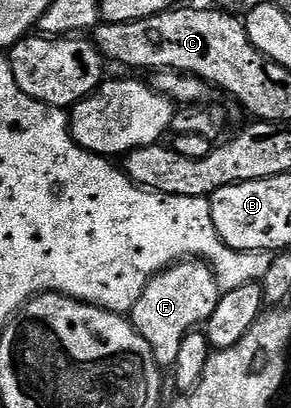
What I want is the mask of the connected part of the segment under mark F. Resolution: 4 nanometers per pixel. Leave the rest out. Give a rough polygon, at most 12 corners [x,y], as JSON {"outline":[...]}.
{"outline":[[179,261],[152,277],[131,311],[158,365],[222,292],[211,266]]}

